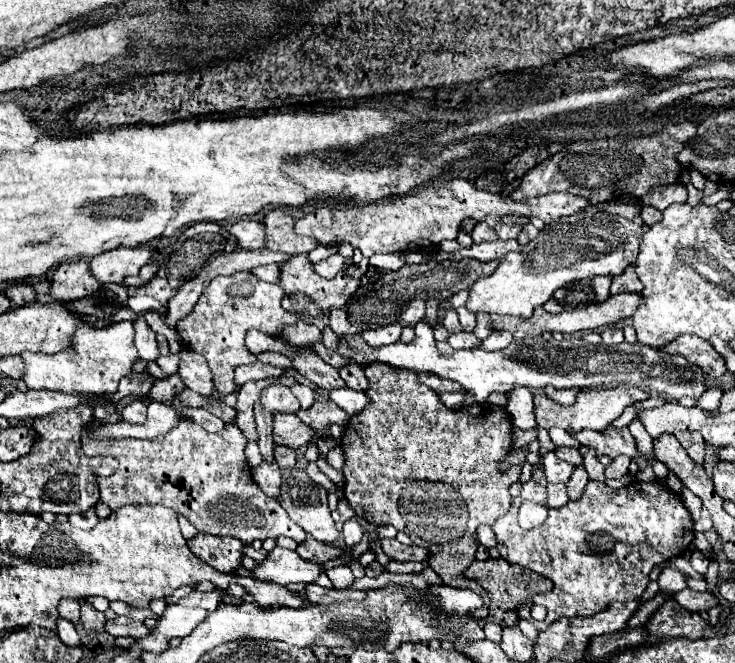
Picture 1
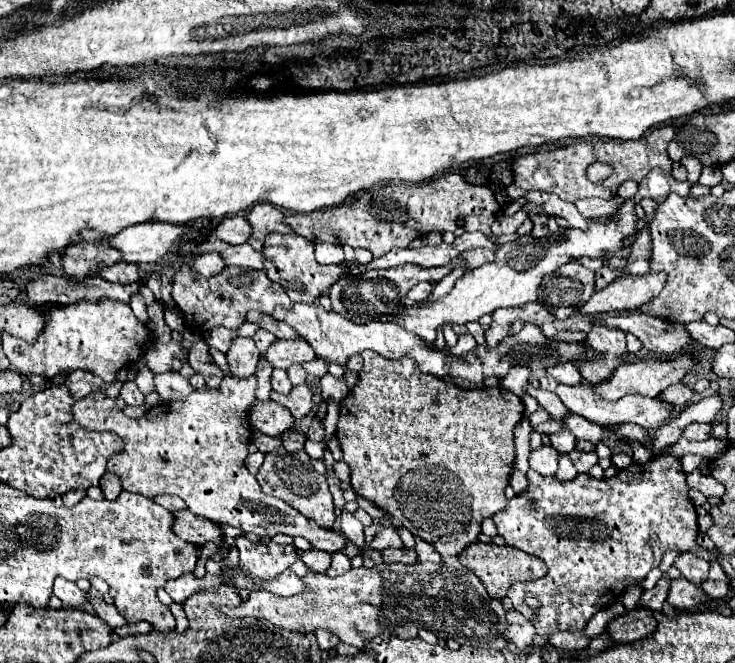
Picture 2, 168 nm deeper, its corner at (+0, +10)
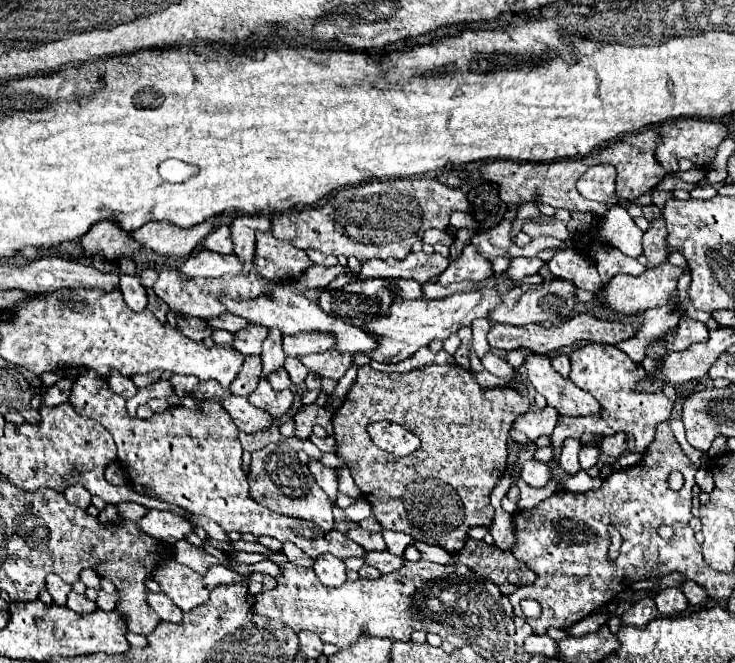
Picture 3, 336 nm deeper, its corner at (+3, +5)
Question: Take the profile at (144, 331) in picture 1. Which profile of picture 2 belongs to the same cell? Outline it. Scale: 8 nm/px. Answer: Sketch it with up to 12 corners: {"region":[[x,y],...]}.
{"region":[[132,294],[130,308],[140,322],[148,322],[142,294]]}

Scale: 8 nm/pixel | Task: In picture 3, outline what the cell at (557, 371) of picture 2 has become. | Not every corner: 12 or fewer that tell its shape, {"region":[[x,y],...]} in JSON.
{"region":[[565,353],[551,359],[561,377],[569,377],[569,357]]}

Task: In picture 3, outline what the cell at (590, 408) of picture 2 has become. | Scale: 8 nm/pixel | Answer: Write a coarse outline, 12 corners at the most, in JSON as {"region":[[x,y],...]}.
{"region":[[529,355],[531,385],[567,417],[601,415],[593,395],[557,375],[545,355]]}

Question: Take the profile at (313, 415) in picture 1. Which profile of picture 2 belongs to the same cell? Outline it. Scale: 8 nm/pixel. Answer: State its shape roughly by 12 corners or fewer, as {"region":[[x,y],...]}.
{"region":[[294,386],[290,394],[272,390],[270,400],[304,418],[312,408],[312,390]]}

